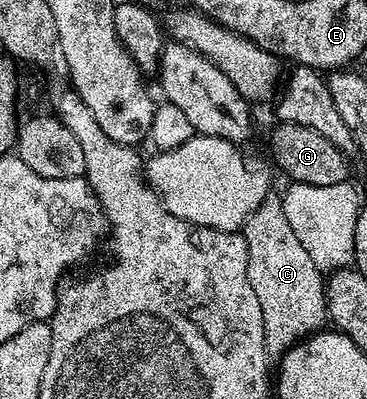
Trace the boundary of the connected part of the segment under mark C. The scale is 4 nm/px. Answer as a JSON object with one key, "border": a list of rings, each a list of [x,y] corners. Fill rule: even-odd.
{"border":[[[277,190],[268,191],[262,205],[255,210],[242,228],[242,234],[247,241],[247,276],[262,310],[263,339],[269,358],[283,358],[285,352],[300,342],[321,330],[327,322],[327,288],[323,272],[314,265],[310,253],[303,248],[302,243],[294,234],[290,221],[286,218],[283,196]]]}

